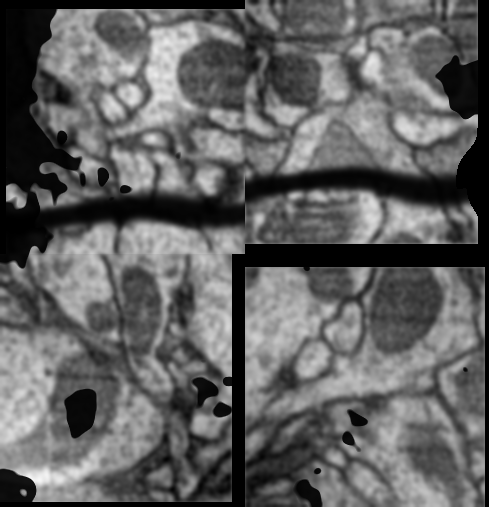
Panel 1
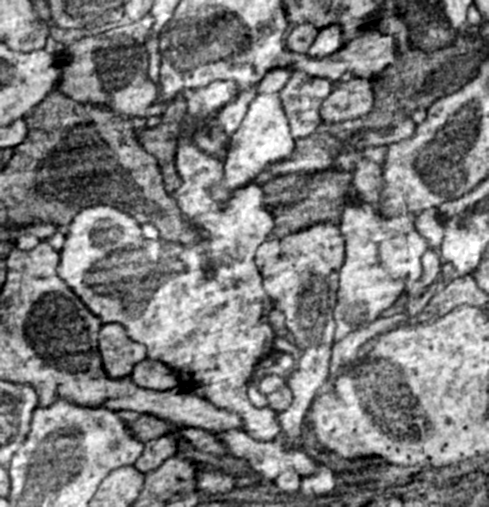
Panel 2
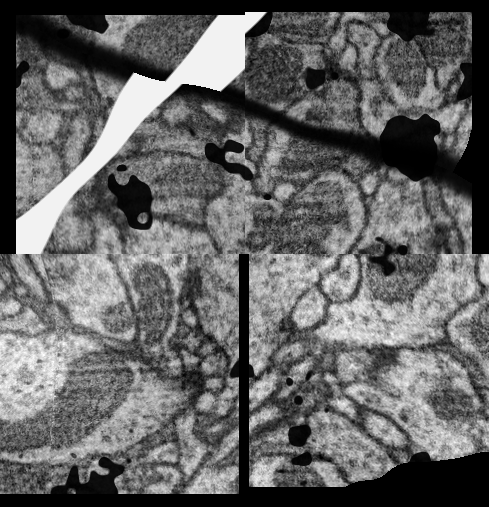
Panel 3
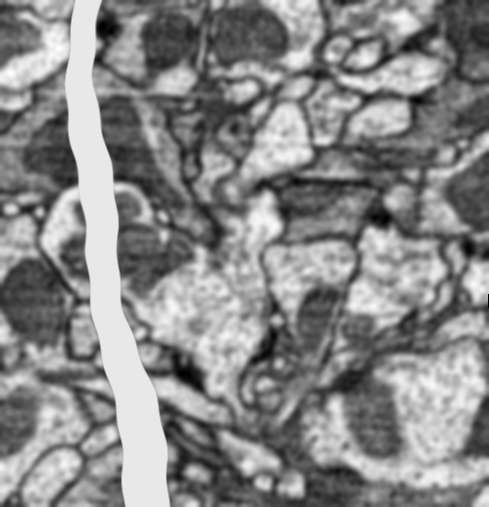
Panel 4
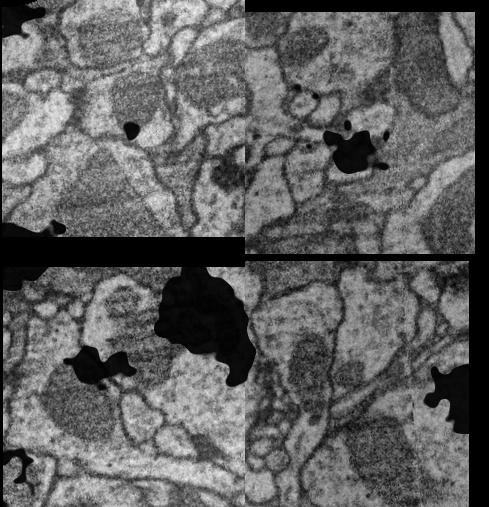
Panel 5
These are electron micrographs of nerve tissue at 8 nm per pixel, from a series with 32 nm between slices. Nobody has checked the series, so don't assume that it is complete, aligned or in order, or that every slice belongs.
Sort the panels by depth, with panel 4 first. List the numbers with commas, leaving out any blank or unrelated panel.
4, 2, 5, 1, 3

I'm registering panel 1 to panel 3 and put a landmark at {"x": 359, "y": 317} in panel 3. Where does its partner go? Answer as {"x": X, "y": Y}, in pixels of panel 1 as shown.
{"x": 360, "y": 368}

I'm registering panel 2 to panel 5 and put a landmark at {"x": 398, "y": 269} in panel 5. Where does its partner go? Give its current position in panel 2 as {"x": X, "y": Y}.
{"x": 402, "y": 208}

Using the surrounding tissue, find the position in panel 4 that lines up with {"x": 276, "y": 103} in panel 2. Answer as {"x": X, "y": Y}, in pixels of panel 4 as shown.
{"x": 301, "y": 110}

